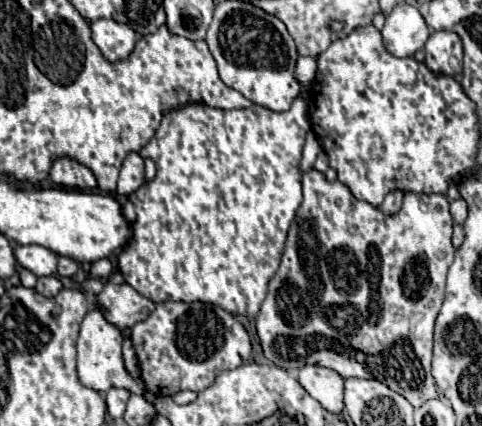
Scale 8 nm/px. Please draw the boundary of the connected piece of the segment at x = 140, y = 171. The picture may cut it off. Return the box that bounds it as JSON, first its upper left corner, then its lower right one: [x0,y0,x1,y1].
[118,152,144,194]

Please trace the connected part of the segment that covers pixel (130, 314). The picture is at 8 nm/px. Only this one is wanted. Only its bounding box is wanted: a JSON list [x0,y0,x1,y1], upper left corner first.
[96,284,156,330]

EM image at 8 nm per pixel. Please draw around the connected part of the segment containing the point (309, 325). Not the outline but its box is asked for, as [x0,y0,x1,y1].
[256,168,454,408]

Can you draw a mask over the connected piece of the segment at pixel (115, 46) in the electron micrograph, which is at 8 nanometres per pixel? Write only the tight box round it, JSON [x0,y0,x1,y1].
[90,20,136,62]

